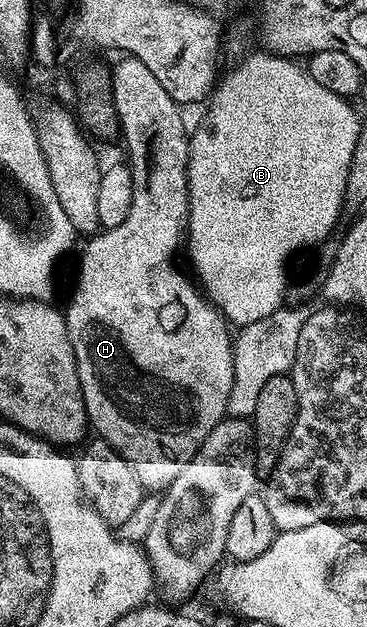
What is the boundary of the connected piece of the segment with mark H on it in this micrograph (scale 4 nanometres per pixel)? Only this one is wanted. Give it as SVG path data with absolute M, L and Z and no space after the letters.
M124 55L116 62L115 68L110 69L111 97L115 106L115 113L119 119L121 140L127 143L126 163L131 169L133 178L133 202L129 206L129 214L125 214L125 222L112 228L104 228L92 235L91 240L83 248L79 256L79 273L75 276L75 289L67 300L65 315L67 317L67 329L69 330L69 342L73 342L73 354L77 358L77 374L83 391L83 401L87 411L87 423L93 429L98 439L106 442L129 466L133 468L133 474L137 474L137 482L148 493L162 493L189 466L193 454L209 438L213 426L220 424L227 416L227 403L229 394L233 390L233 336L227 333L228 321L214 303L197 287L196 281L190 275L186 276L177 265L174 264L175 255L179 247L184 247L185 233L187 232L187 215L189 214L189 186L187 185L187 141L189 139L189 127L183 121L180 105L176 104L169 94L157 82L157 77L149 71L149 66L137 58Z

